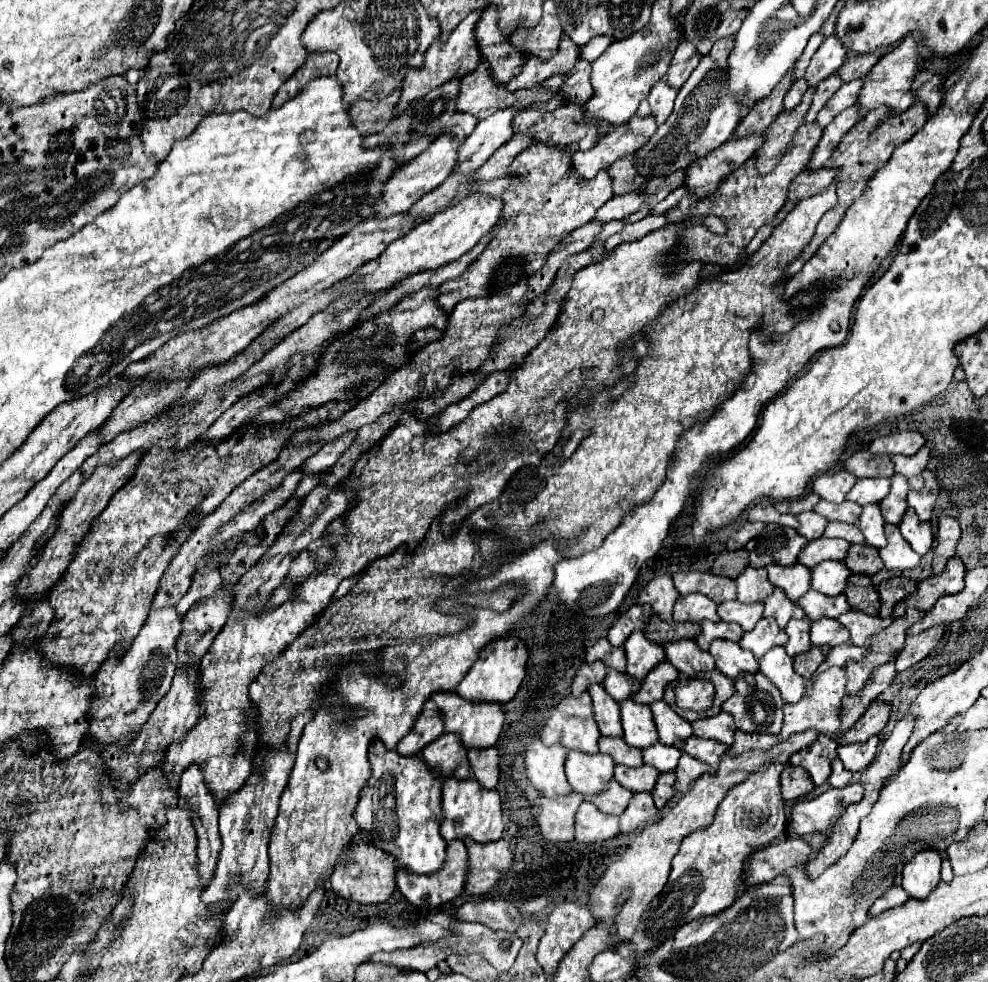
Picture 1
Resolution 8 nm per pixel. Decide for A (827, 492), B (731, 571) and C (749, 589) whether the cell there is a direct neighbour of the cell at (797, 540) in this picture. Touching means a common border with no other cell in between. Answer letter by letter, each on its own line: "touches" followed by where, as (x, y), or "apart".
A: apart
B: touches (748, 555)
C: touches (756, 568)

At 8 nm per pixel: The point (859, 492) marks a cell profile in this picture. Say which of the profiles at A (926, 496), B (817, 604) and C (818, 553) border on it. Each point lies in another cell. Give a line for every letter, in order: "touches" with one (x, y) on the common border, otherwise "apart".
A: apart
B: apart
C: apart

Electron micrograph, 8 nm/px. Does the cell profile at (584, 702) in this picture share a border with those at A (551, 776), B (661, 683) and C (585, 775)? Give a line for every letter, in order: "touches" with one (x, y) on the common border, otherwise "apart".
A: touches (553, 744)
B: apart
C: touches (583, 751)

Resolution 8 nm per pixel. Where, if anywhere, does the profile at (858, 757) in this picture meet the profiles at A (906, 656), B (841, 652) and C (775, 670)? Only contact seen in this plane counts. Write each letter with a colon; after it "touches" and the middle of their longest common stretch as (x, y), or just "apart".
A: apart
B: apart
C: apart

